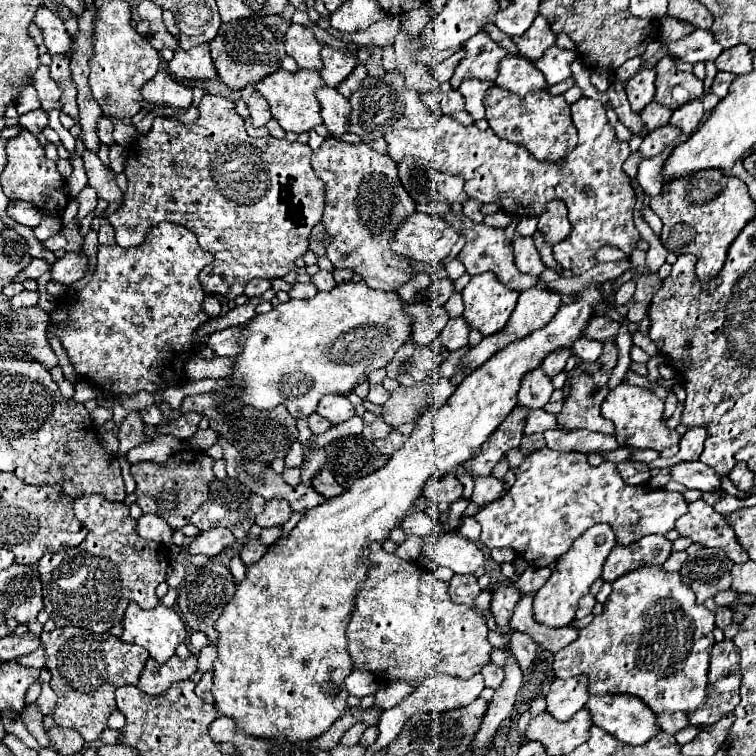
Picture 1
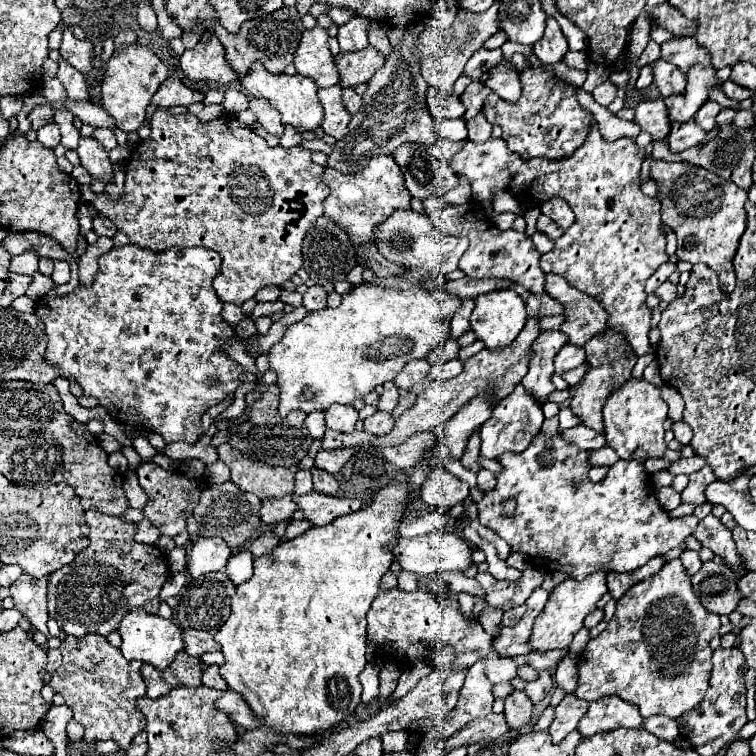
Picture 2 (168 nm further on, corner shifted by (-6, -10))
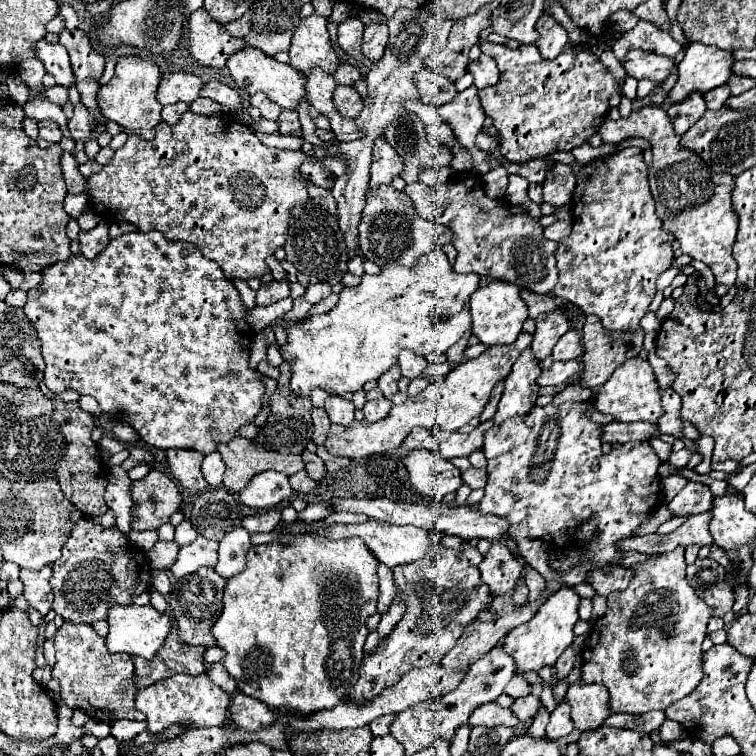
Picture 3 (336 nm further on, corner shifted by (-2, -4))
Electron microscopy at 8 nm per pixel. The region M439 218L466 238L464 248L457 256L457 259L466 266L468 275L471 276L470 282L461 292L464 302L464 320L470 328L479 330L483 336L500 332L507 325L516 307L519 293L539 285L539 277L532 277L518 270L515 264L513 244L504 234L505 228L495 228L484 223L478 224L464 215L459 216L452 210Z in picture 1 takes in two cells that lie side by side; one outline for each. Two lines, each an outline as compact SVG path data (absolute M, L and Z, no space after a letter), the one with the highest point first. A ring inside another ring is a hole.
M450 210L444 216L439 216L446 223L448 223L456 232L463 234L466 238L464 248L458 254L458 260L466 266L469 276L482 274L483 272L493 272L499 278L500 282L507 284L516 292L522 293L525 290L531 290L533 286L539 285L539 277L532 277L532 275L520 272L515 264L513 244L508 240L504 234L505 228L495 228L488 226L488 224L477 223L470 220L466 216L459 216L456 212Z
M489 271L472 276L461 293L464 320L483 336L504 329L519 297L519 292L500 282L496 274Z

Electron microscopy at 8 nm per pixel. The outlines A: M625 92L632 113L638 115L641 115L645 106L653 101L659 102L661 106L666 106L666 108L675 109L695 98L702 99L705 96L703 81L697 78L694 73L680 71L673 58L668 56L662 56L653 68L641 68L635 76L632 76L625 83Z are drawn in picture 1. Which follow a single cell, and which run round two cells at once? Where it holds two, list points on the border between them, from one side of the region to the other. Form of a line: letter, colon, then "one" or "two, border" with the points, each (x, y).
A: two, border (654, 67), (655, 91), (653, 100)

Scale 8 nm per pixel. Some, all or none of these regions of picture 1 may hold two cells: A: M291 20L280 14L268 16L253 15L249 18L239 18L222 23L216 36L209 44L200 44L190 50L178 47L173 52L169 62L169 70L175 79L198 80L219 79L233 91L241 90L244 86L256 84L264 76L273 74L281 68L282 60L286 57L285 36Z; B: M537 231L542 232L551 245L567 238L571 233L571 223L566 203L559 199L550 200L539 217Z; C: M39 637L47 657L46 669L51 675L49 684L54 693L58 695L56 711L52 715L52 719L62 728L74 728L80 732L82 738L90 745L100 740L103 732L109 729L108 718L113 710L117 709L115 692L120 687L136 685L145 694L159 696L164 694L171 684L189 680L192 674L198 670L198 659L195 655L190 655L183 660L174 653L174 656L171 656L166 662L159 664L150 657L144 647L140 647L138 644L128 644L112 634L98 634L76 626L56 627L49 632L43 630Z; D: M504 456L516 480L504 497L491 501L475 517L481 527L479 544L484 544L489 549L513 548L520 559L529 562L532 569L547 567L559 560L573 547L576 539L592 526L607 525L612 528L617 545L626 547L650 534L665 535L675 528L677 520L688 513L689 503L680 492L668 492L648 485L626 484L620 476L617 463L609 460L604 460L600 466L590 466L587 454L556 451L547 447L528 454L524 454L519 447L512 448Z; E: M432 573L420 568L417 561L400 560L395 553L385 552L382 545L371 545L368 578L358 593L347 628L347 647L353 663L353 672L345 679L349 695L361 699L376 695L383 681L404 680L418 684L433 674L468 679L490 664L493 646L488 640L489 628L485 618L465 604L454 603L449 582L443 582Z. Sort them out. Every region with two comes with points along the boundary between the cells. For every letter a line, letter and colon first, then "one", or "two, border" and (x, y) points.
A: two, border (209, 44), (211, 60), (219, 78)
B: one
C: two, border (151, 657), (141, 669), (136, 684)
D: one
E: two, border (353, 669), (367, 669), (381, 682)

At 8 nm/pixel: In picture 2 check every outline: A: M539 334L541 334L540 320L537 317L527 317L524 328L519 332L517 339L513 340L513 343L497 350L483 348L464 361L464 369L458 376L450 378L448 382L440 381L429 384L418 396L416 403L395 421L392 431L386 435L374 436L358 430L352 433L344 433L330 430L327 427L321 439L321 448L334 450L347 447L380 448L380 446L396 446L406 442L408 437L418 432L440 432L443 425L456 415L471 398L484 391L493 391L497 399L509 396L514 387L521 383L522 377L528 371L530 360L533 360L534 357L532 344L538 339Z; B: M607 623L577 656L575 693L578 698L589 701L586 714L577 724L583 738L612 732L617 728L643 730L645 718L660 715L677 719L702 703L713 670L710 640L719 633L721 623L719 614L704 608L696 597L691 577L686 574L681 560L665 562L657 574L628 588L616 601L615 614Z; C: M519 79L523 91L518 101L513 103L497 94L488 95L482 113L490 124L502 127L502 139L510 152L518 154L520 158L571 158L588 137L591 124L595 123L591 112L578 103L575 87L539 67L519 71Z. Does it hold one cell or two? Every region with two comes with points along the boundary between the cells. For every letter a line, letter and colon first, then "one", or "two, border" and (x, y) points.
A: one
B: two, border (589, 701), (607, 695), (616, 695), (632, 703), (638, 709), (643, 719)
C: one

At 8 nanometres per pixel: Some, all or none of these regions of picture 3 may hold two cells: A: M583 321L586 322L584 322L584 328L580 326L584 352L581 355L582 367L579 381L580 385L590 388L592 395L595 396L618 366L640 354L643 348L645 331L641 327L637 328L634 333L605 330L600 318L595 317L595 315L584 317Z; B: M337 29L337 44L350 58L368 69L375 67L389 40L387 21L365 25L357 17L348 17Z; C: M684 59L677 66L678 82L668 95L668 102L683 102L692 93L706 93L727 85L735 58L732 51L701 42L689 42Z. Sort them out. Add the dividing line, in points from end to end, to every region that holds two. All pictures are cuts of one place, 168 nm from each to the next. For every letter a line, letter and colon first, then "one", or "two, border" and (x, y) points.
A: one
B: two, border (365, 25), (362, 31), (361, 52), (364, 56), (375, 62)
C: one

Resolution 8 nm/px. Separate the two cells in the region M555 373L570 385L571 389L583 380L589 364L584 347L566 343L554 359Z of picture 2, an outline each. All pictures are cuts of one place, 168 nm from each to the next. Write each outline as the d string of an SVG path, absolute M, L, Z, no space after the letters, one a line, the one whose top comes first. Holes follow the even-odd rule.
M566 343L554 359L555 373L558 376L564 376L565 372L578 368L580 364L585 362L586 353L584 347L573 346L573 344Z
M587 362L580 364L578 368L574 368L569 372L565 372L564 376L561 376L570 385L571 389L577 386L578 383L583 380L586 371L588 371L589 364Z

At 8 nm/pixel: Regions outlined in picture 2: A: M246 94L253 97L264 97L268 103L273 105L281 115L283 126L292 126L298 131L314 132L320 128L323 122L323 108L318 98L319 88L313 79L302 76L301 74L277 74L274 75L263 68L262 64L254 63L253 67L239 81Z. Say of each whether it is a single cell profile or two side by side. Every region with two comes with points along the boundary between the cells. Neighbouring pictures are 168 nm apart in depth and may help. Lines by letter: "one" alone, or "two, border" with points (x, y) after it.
A: one

